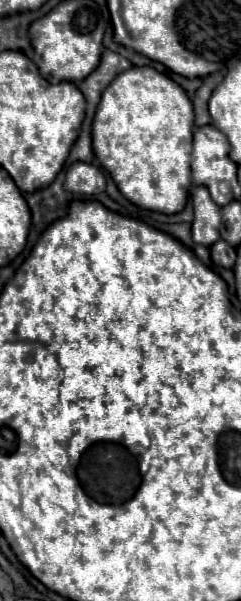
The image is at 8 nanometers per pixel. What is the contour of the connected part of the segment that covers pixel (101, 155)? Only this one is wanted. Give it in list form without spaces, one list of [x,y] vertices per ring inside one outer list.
[[[133,66],[115,76],[107,86],[97,106],[93,120],[93,152],[101,166],[109,170],[121,190],[121,194],[139,208],[175,214],[187,204],[191,188],[191,142],[193,142],[193,104],[187,92],[175,84],[169,76],[157,72],[151,66]]]

